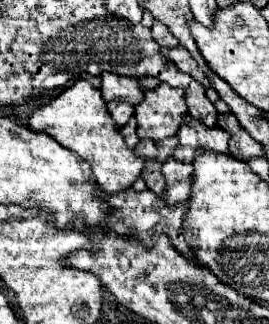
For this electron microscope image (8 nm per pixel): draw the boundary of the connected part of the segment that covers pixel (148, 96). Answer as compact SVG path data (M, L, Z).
M161 84L157 90L145 90L145 100L135 106L135 118L139 122L137 136L155 142L175 136L185 116L187 104L181 88Z

